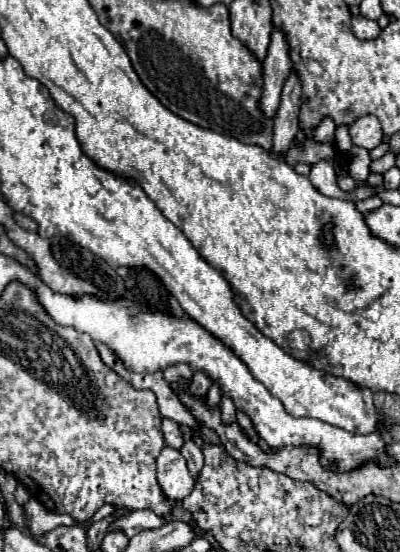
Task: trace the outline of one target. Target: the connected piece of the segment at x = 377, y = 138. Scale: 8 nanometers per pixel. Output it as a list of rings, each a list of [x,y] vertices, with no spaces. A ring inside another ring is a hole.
[[[364,115],[364,117],[356,119],[350,125],[350,137],[352,137],[354,145],[364,147],[364,149],[374,149],[376,145],[380,145],[384,133],[382,133],[378,117],[376,115]]]

